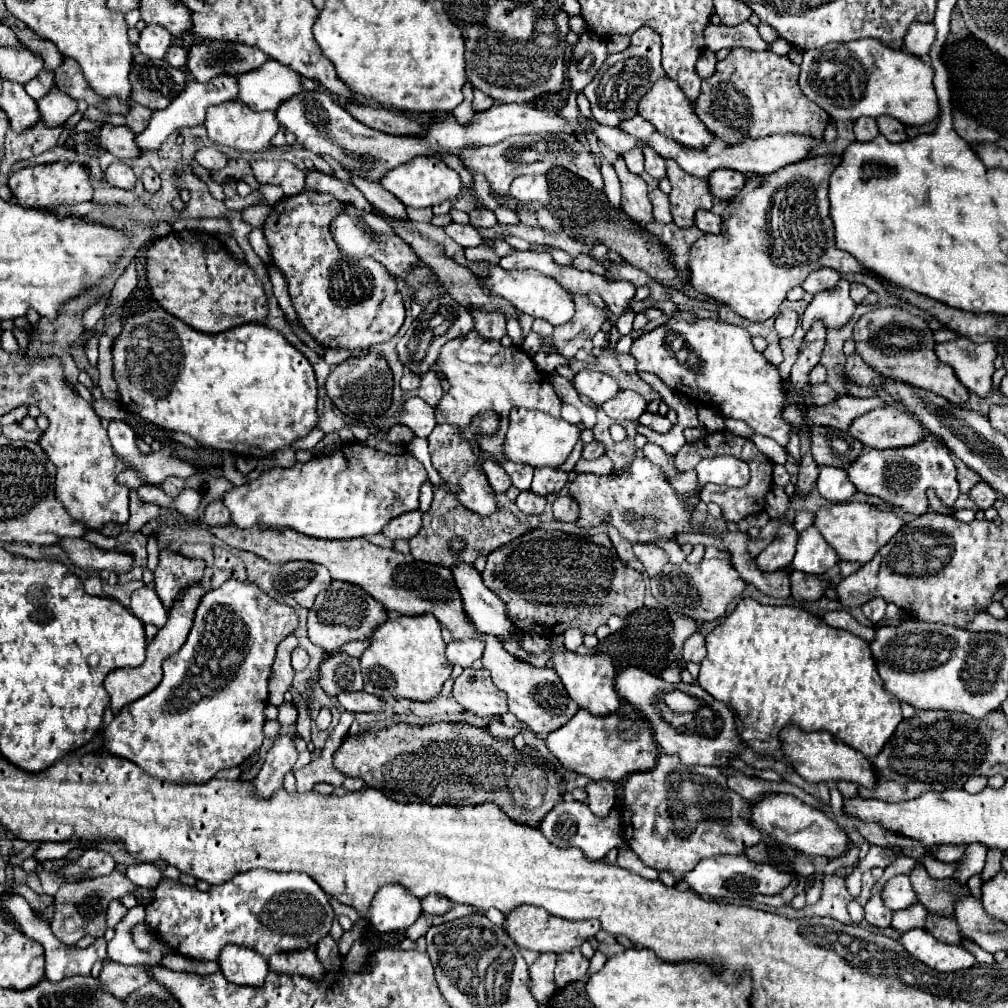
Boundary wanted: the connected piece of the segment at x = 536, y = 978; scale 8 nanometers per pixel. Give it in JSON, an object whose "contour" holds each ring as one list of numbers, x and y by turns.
{"contour":[[540,954,540,958,530,966,530,988,538,1002,546,1002,554,990,554,966,558,956,556,954]]}

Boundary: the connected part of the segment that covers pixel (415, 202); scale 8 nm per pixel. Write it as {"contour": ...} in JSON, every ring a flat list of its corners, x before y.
{"contour":[[416,156,416,160,410,160,408,164,402,164,400,168,388,172,388,176,380,180,380,184,388,192,392,192,404,206,412,206,412,208,436,206,442,204,444,200,458,198,462,192,462,180,458,172,448,168,448,164,444,164,438,156]]}

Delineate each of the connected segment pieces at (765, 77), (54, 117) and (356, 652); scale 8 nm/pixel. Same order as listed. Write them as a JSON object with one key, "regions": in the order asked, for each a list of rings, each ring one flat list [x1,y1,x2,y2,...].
{"regions":[[[736,48,716,64,716,72,710,78,702,80,700,96,692,106,706,128,728,144,758,140,778,132,804,134,814,140,812,154,816,154,830,116,804,96,798,86,798,74,800,66,788,56,778,56,770,50,752,52,748,48]],[[52,88,48,96,40,98,36,104,40,110,40,118,48,128,62,126,76,112,76,102,56,88]],[[368,636,366,640,362,640,362,642,352,642,352,644,346,644,342,652,346,652,346,654,350,654,350,656,360,658,360,656,362,656,362,652,364,652,364,648,368,648,368,644,370,644,370,636]]]}

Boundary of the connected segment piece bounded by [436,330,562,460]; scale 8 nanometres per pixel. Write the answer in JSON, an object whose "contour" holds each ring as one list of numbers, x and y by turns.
{"contour":[[473,330,464,337,458,350,444,346,436,360,436,366,446,374,446,380,450,382,450,390,442,396,442,400,436,406,436,422,452,424,458,426,460,430,468,430,478,414,484,412,498,414,500,418,498,432,492,436,488,434,478,436,480,448,494,454,498,460,504,460,504,456,500,456,500,444,504,442,506,420,514,406,542,410,556,418,560,416,562,402,556,396,548,380,548,374,544,376,544,372,538,372,532,358,516,346,505,348,500,341,484,339]]}

